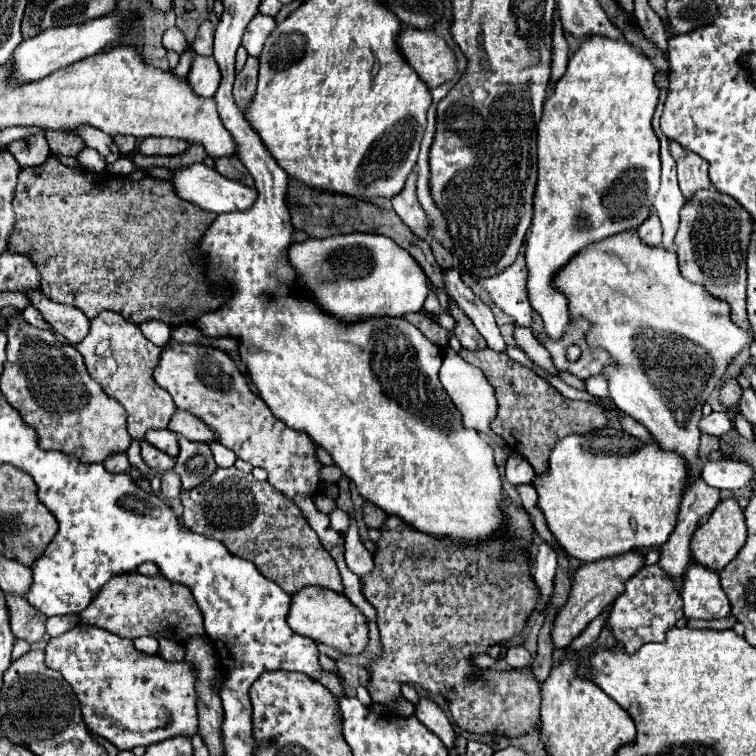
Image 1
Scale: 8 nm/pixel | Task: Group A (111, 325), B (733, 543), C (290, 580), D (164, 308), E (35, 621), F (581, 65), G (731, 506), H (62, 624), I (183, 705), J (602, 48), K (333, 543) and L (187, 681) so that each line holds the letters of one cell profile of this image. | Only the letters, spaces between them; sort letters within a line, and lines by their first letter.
A
B G
C
D
E
F J
H
I L
K

